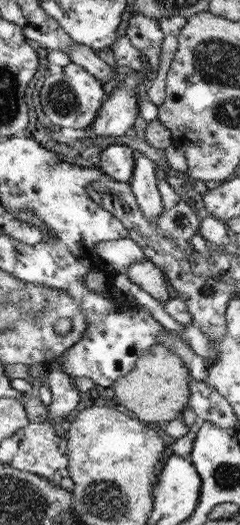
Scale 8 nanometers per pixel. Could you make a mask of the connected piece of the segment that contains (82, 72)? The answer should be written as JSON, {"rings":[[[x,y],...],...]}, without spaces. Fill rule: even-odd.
{"rings":[[[71,62],[63,67],[60,73],[51,74],[49,78],[45,79],[40,91],[40,101],[43,113],[55,125],[85,131],[97,119],[100,108],[103,107],[106,100],[103,84],[93,78],[93,74],[88,70]]]}

